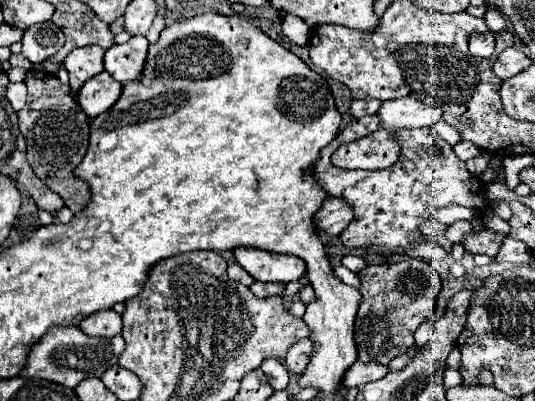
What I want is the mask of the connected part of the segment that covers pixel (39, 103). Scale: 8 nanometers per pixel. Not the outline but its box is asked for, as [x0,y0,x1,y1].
[17,69,89,213]

